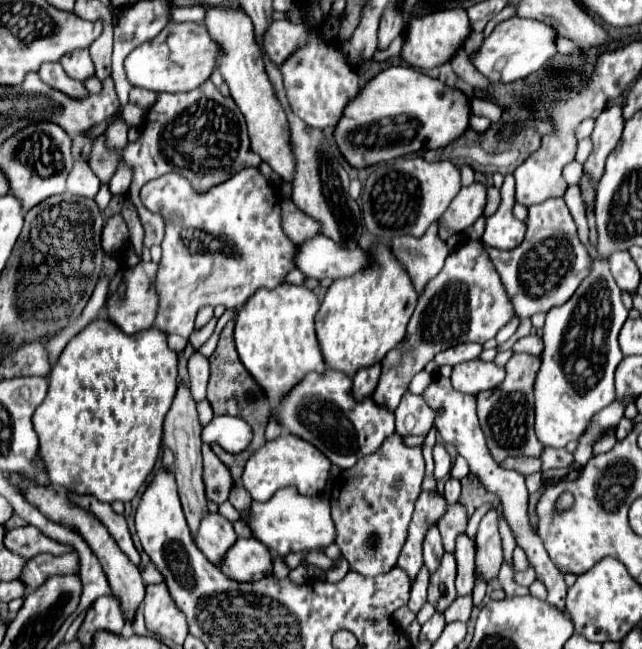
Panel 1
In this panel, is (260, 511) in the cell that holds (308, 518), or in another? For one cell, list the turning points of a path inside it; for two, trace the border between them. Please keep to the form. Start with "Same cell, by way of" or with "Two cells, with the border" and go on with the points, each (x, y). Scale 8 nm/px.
Same cell, by way of (286, 506)

